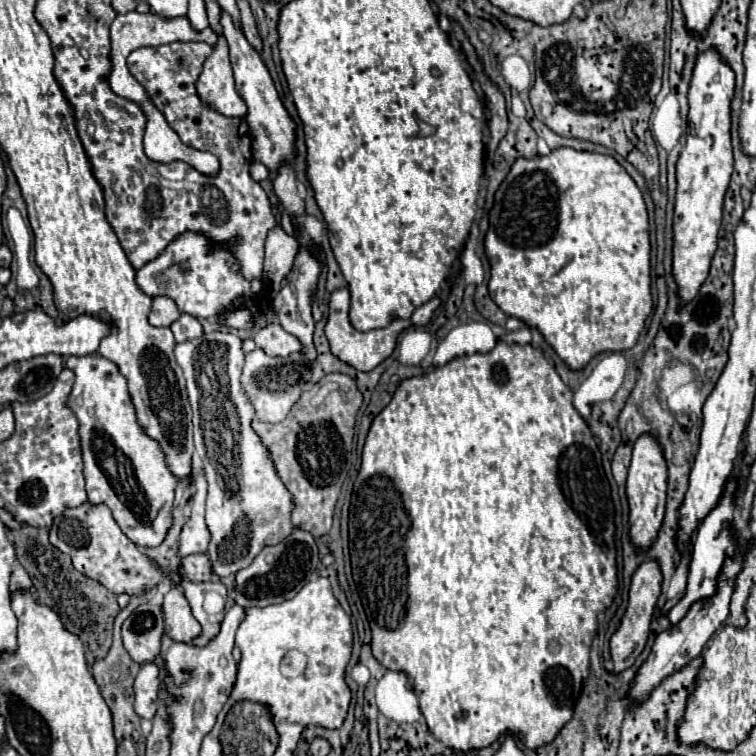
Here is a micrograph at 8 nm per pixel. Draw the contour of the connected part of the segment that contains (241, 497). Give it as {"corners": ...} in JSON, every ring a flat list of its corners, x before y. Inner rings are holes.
{"corners":[[214,331,200,339,178,343,174,349,186,377,194,413,196,451,208,479,206,525,212,533,208,555,218,577,228,577,248,567,266,545,278,545,294,529,290,521,294,497,278,477,268,447,252,429,254,407,240,383,244,367,240,343,232,333]]}

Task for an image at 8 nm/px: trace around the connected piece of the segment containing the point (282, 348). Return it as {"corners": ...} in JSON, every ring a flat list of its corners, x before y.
{"corners":[[278,323,262,327,254,335,254,343,256,347,264,349,264,353,276,355,276,357,286,357,294,351,302,351,302,343,294,335,286,333]]}

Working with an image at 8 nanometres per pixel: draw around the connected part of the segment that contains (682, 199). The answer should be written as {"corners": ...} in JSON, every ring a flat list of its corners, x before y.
{"corners":[[704,51,696,59,690,83,688,139,676,163,676,205,674,205,674,257,672,273,678,285,680,307,690,303,708,277,716,251,716,237,722,224,724,193,732,175,730,145,730,101,734,95,734,71,716,51]]}

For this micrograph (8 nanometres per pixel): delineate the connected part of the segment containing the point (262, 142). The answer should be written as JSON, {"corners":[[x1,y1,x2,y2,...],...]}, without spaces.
{"corners":[[222,11,222,17,220,17,220,25,222,25,222,35,226,37,228,47,230,47,230,61,232,61,232,69,234,69,236,89,238,89,240,97,246,101,246,105,248,105,246,121,250,123,250,135,254,139,252,155,254,155,256,161,264,163,268,169,278,169,278,165,282,161,292,159,296,123,286,113,280,97,278,97,278,91,274,87,274,81,272,81,260,53,248,43,244,33,234,25,232,17,228,13,224,13,224,11]]}

